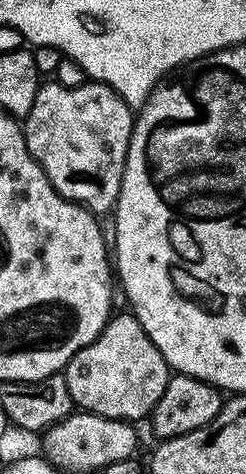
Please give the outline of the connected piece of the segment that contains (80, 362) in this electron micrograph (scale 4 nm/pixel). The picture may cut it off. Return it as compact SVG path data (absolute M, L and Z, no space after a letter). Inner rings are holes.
M124 311L120 317L112 316L101 336L89 347L77 351L62 374L76 410L128 423L139 423L153 412L173 375L153 339L145 335L138 317L130 311Z

